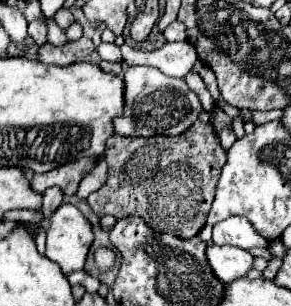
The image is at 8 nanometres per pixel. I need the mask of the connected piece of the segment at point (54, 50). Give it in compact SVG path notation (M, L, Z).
M82 37L78 41L68 41L66 45L54 47L52 43L44 43L38 47L38 61L46 65L70 65L88 59L88 55L94 51L94 43L88 37Z

